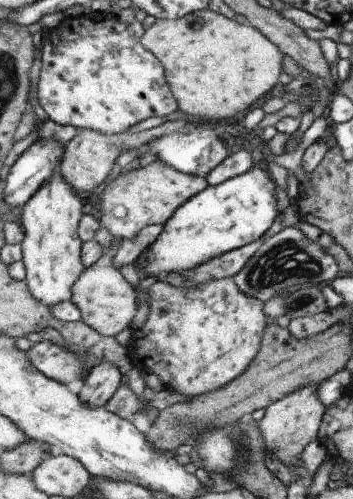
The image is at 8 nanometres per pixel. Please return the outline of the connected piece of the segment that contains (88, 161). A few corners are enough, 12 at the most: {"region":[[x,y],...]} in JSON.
{"region":[[180,119],[121,135],[80,128],[61,174],[89,199],[111,179],[122,152],[145,149]]}

